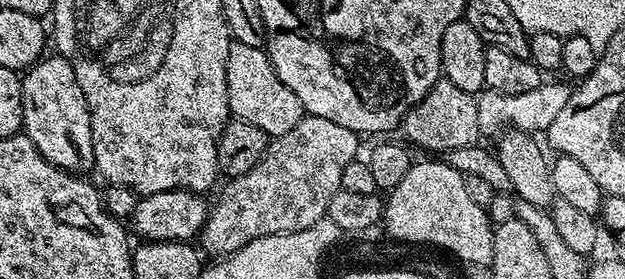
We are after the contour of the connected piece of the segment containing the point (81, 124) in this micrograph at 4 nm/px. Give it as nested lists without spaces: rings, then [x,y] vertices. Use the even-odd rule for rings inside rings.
[[[45,56],[34,66],[28,67],[23,75],[22,112],[24,113],[23,133],[42,152],[42,156],[59,170],[70,174],[87,175],[96,165],[94,160],[94,144],[90,128],[90,112],[82,92],[82,84],[78,84],[78,76],[74,76],[74,68],[65,58]]]

